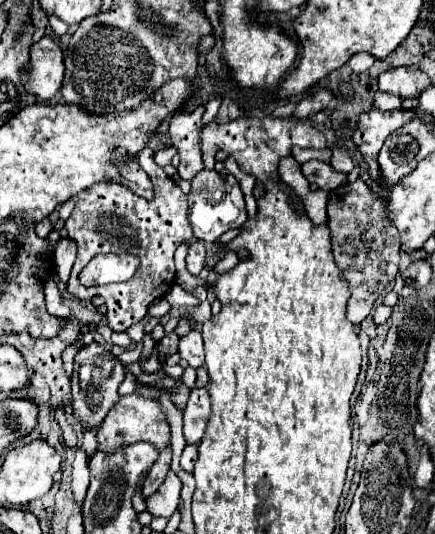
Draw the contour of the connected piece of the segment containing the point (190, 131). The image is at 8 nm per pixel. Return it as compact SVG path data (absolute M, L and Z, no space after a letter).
M196 106L196 110L190 114L174 114L168 130L172 146L180 154L178 174L184 180L192 180L204 168L200 152L200 130L204 110L204 106Z

